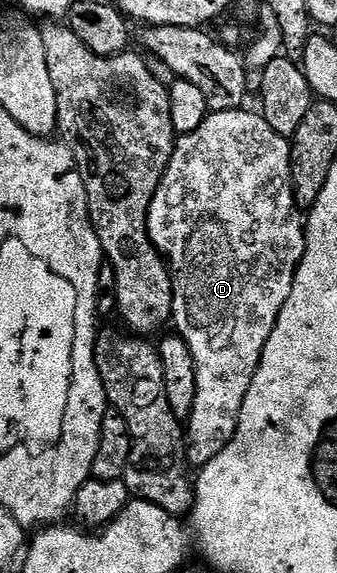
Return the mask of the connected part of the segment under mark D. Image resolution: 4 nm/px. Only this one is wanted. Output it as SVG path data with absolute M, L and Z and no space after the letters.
M258 111L247 112L211 112L197 130L182 133L175 141L175 152L171 156L169 166L159 183L157 194L153 194L153 202L149 206L147 233L153 246L163 255L171 270L171 293L173 294L173 328L183 341L193 350L193 362L197 366L197 398L193 402L191 415L185 420L185 439L187 441L187 462L191 466L202 466L217 458L221 450L235 437L237 422L241 414L241 406L245 402L245 394L249 394L249 386L253 382L253 374L257 374L257 366L261 362L261 354L269 342L269 334L273 334L273 326L289 298L289 290L293 290L295 271L299 268L301 258L305 254L305 220L300 209L295 206L291 189L291 142L290 139L273 130L269 122Z

